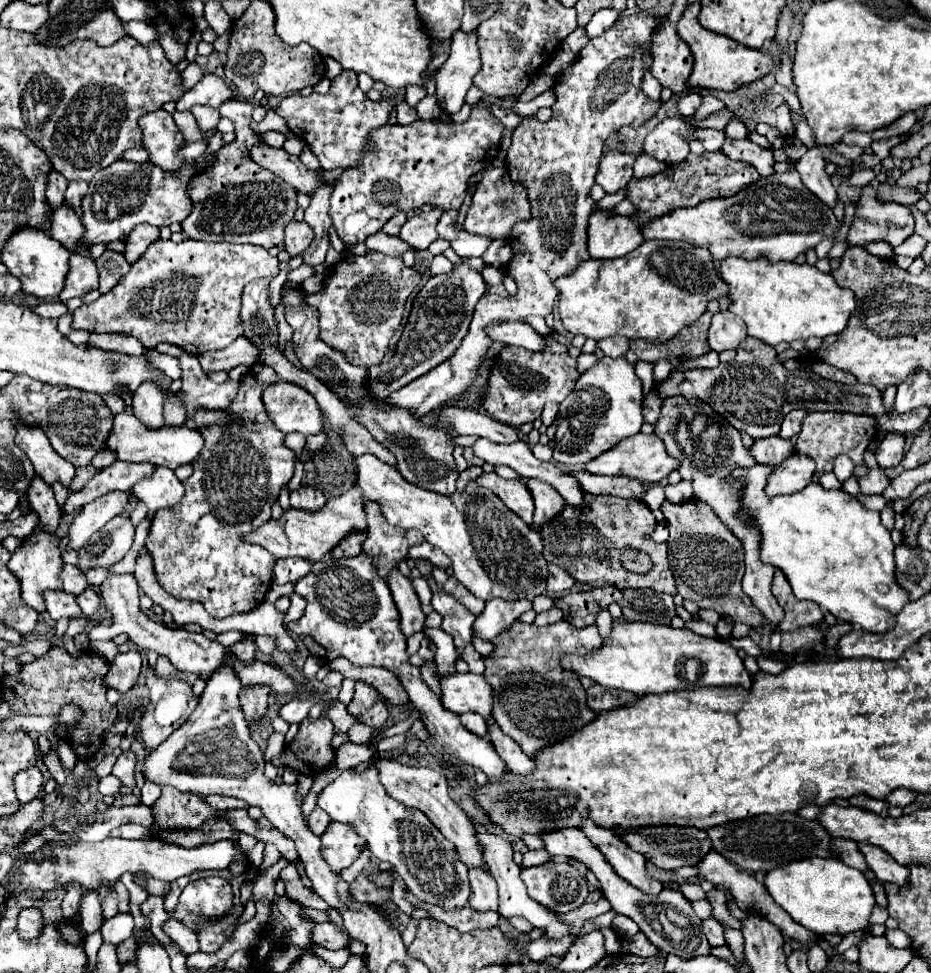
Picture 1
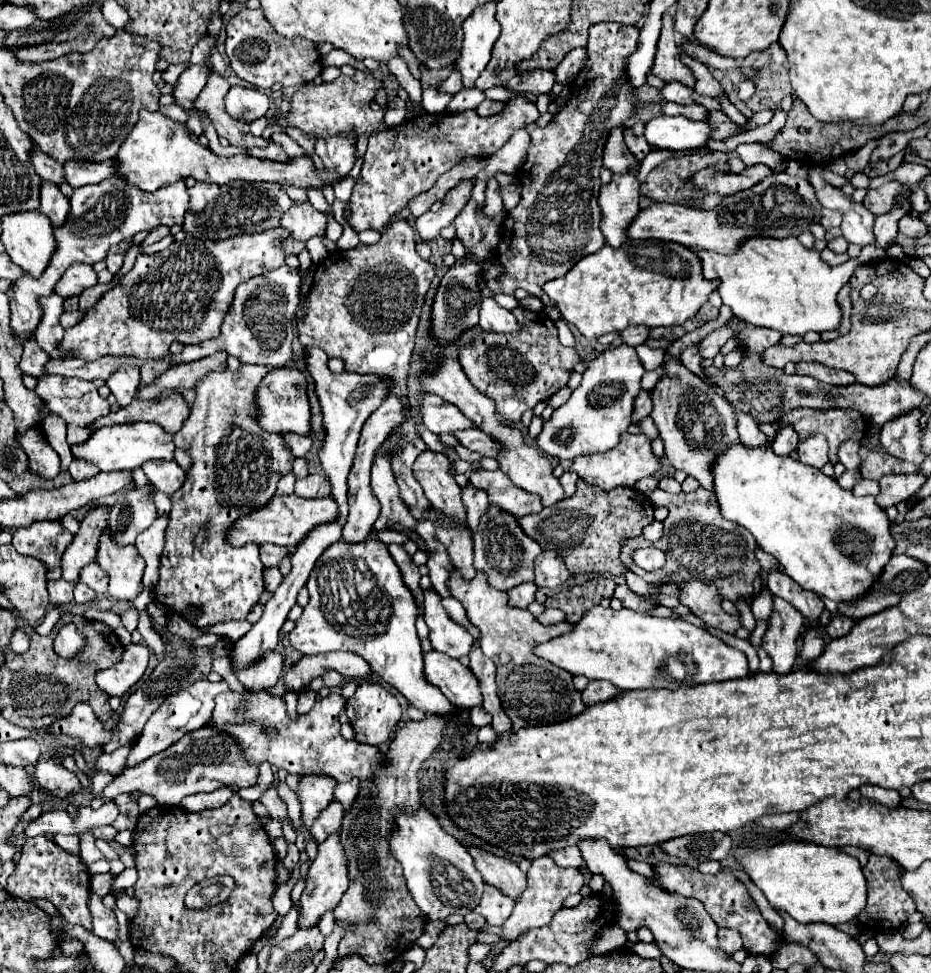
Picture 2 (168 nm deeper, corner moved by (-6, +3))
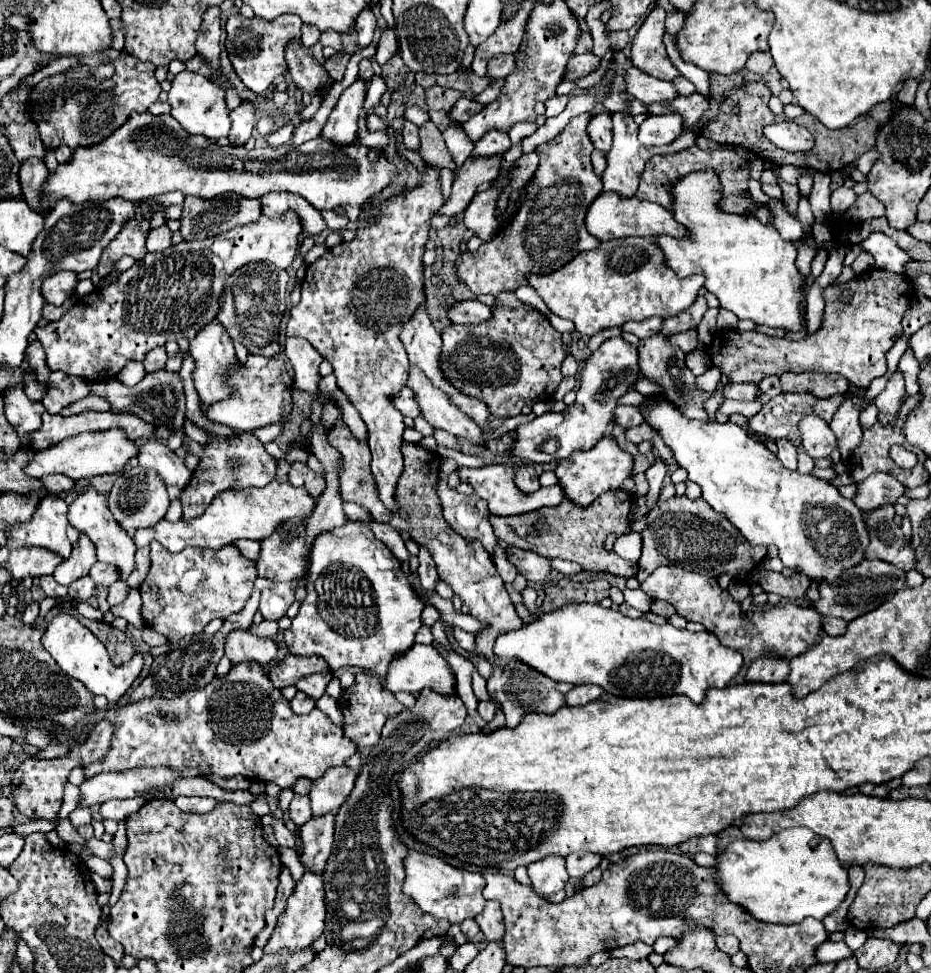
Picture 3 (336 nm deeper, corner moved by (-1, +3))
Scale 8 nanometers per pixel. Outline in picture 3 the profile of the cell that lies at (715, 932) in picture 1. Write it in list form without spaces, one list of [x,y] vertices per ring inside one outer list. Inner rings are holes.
[[[724,935],[724,937],[716,937],[716,947],[722,951],[722,953],[726,953],[726,955],[736,955],[738,951],[740,951],[740,947],[738,947],[738,939],[736,937],[732,937],[732,935]]]

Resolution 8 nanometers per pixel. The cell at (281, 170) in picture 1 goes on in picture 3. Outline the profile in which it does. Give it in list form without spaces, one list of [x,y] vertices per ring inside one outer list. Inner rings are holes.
[[[212,7],[212,9],[206,9],[204,17],[202,17],[202,29],[200,29],[200,35],[198,35],[198,41],[196,41],[196,49],[198,49],[198,55],[202,55],[210,65],[212,69],[220,69],[220,45],[218,45],[218,39],[220,39],[220,17],[222,11],[220,7]]]

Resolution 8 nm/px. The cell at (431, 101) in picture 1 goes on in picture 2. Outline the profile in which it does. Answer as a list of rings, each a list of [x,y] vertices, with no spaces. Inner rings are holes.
[[[453,71],[443,83],[439,83],[437,89],[443,91],[443,93],[449,93],[449,95],[455,95],[457,91],[461,91],[463,85],[461,85],[461,75],[459,75],[459,71]]]

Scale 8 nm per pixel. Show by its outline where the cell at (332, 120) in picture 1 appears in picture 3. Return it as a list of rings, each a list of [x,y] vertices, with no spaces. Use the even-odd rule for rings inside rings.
[[[290,43],[286,49],[286,61],[288,61],[288,71],[298,87],[302,87],[304,93],[314,95],[316,91],[328,91],[332,85],[332,79],[328,77],[326,69],[316,63],[312,51],[300,43]]]

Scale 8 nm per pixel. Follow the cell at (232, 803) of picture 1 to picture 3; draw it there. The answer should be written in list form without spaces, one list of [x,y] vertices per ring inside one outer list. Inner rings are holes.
[[[178,797],[174,803],[184,813],[198,813],[198,815],[202,815],[202,813],[210,813],[218,801],[212,799],[212,797]]]

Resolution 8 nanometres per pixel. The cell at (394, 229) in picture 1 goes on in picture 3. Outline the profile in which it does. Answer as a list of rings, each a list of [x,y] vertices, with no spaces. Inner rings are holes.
[[[492,129],[492,133],[486,133],[474,147],[472,155],[480,157],[490,157],[490,155],[500,155],[510,149],[510,139],[508,133],[500,133],[498,129]]]

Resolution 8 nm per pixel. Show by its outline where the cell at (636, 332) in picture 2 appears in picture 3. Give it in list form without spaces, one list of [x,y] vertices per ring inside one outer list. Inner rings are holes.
[[[650,317],[650,319],[644,319],[644,321],[630,321],[622,327],[622,331],[628,331],[628,333],[634,333],[638,339],[646,339],[646,337],[652,337],[656,333],[660,333],[660,325],[664,323],[662,317]]]

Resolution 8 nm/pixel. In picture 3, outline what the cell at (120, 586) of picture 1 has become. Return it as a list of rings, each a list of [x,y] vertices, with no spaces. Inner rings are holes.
[[[86,487],[70,505],[68,505],[68,523],[90,537],[90,541],[96,545],[96,555],[98,555],[98,561],[104,561],[104,563],[112,563],[118,567],[120,571],[120,577],[122,579],[128,579],[128,575],[132,573],[134,569],[134,553],[136,553],[136,545],[134,545],[134,539],[124,533],[124,529],[120,529],[120,525],[116,525],[110,509],[108,509],[108,499],[106,495],[98,493],[94,487]]]

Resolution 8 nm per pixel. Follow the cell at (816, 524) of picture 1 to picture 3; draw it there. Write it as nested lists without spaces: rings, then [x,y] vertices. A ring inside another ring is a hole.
[[[644,397],[640,413],[644,415],[644,421],[662,437],[666,447],[670,447],[674,461],[686,469],[688,479],[702,487],[702,499],[712,509],[726,515],[750,545],[776,545],[784,567],[798,567],[812,581],[826,579],[828,583],[834,583],[844,569],[854,567],[864,559],[864,549],[868,547],[864,513],[852,505],[852,499],[842,497],[830,483],[814,475],[788,471],[782,467],[780,459],[766,449],[766,445],[748,437],[742,427],[734,423],[718,423],[716,419],[688,419],[664,397]]]

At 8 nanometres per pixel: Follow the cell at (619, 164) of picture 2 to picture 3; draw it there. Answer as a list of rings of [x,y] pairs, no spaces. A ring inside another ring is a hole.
[[[598,113],[594,117],[590,117],[588,123],[588,135],[590,141],[594,143],[596,149],[608,153],[608,149],[612,147],[612,119],[610,113]]]

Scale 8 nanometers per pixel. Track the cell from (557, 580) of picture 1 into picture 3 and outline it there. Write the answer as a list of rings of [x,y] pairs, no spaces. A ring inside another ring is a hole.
[[[504,547],[504,551],[508,553],[508,559],[512,561],[512,565],[516,565],[520,575],[524,575],[528,581],[542,583],[552,569],[550,559],[538,557],[532,551],[522,551],[522,549],[516,549],[516,547]]]

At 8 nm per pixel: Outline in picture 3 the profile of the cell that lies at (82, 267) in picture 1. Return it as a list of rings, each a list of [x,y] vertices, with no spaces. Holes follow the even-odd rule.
[[[60,271],[60,273],[54,273],[52,277],[48,277],[42,283],[40,291],[42,291],[42,297],[46,299],[46,303],[62,305],[72,295],[74,285],[76,285],[76,273]]]

